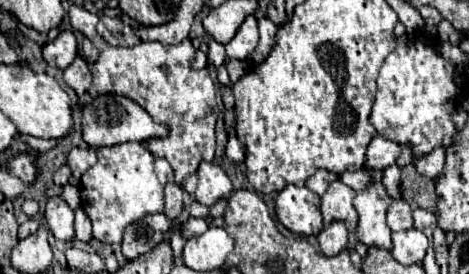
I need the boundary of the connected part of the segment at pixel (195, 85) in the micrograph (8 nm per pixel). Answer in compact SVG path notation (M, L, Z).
M95 33L91 41L99 49L99 57L89 63L89 71L93 73L89 95L93 99L107 93L129 97L139 103L155 123L169 129L167 137L149 139L147 147L155 157L163 157L171 163L175 183L183 185L185 179L197 171L201 161L213 161L219 105L209 71L193 69L197 49L191 45L191 39L183 39L179 45L139 43L135 47L113 47Z

